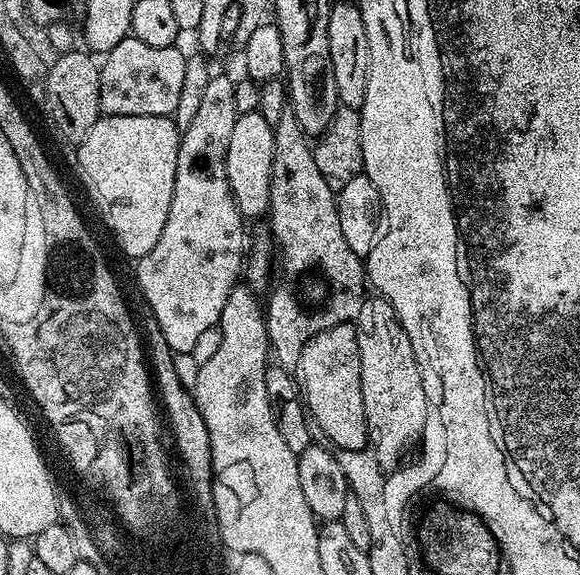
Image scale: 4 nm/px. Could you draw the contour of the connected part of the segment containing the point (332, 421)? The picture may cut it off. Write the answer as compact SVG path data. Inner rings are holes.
M339 324L310 338L301 351L297 377L310 418L333 447L360 451L368 446L368 425L363 406L358 337L352 324Z

